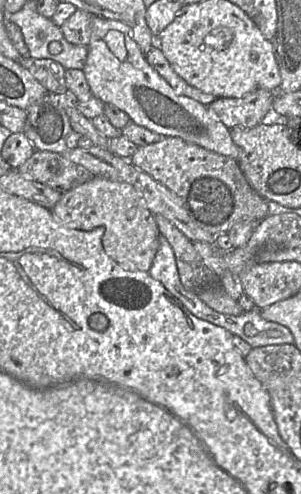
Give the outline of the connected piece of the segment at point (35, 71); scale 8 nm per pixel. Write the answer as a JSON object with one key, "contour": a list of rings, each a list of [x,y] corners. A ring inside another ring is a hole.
{"contour":[[[22,56],[19,64],[28,70],[48,93],[68,97],[66,69],[61,64],[50,59],[34,59],[29,56]]]}

